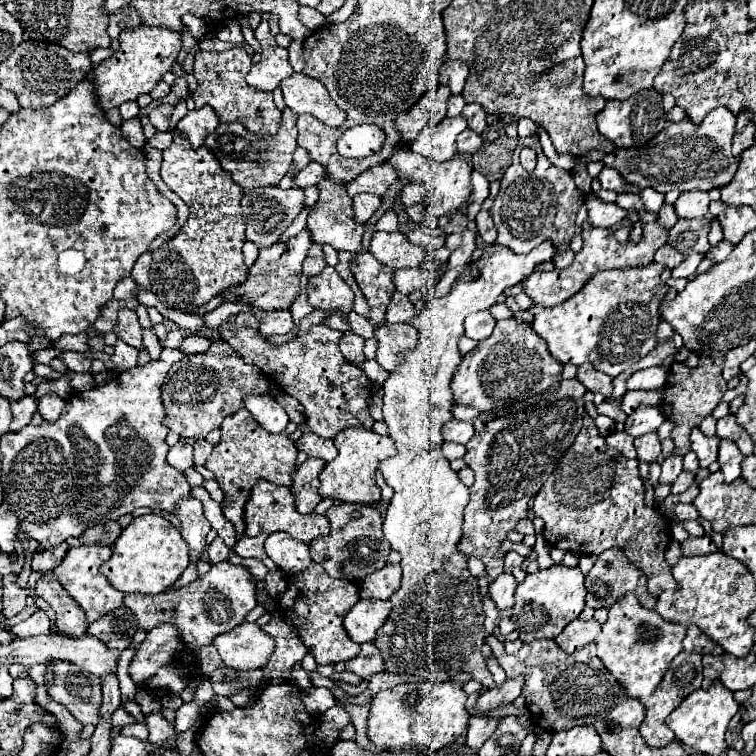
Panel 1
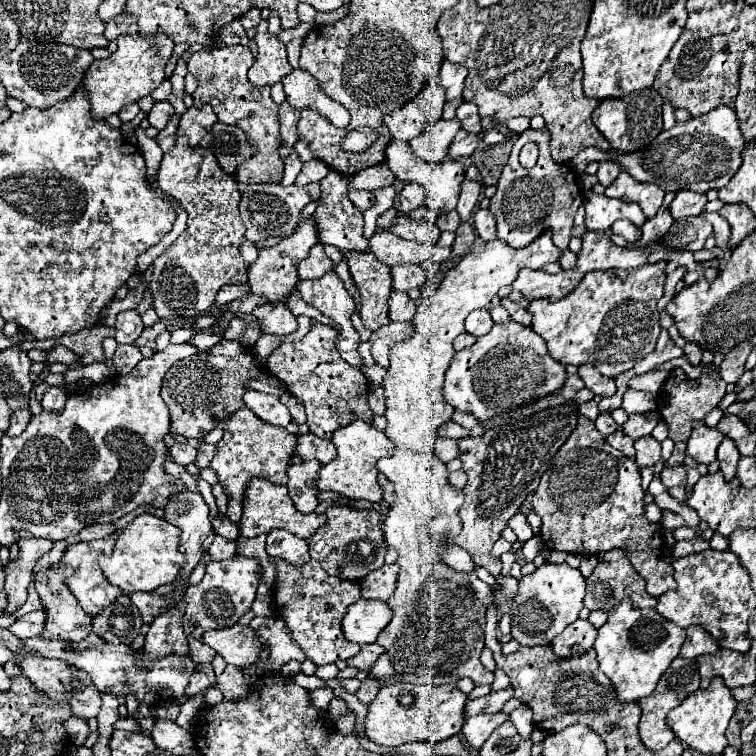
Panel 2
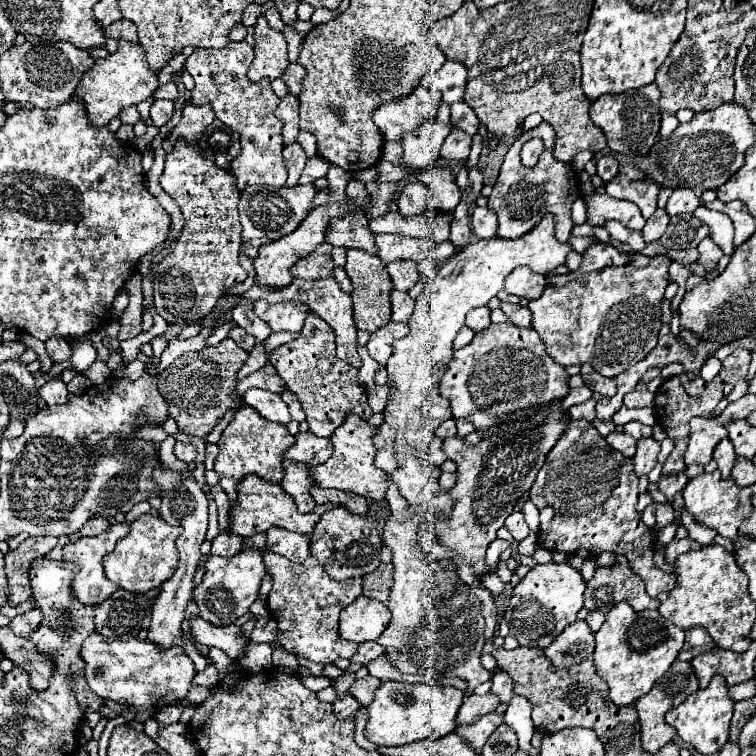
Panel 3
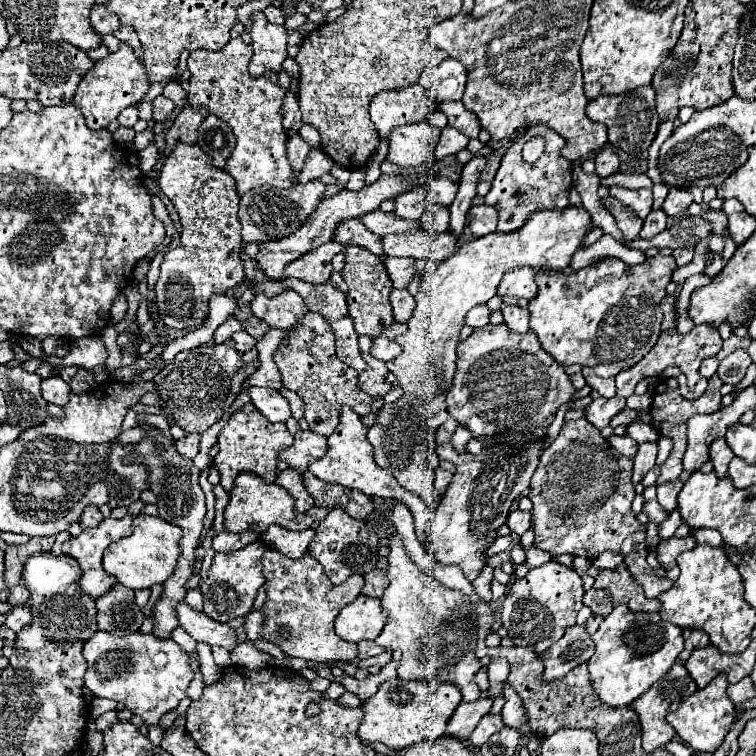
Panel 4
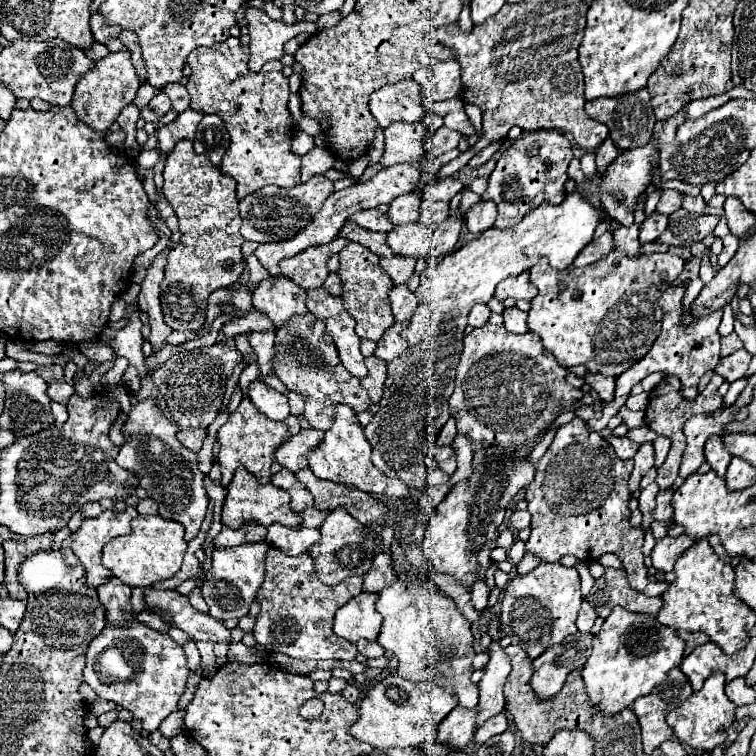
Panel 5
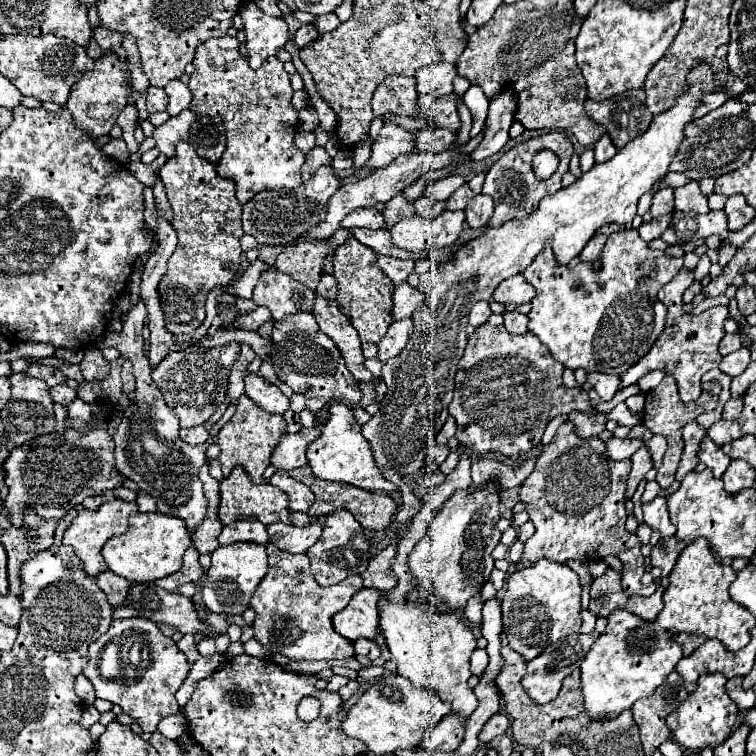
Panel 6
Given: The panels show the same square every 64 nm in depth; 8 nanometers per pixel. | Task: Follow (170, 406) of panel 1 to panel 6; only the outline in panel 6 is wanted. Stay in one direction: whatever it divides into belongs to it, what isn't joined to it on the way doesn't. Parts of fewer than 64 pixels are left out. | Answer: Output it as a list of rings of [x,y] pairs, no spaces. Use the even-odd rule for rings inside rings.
[[[236,342],[218,346],[218,348],[192,346],[182,352],[168,354],[158,364],[158,368],[152,370],[152,380],[162,392],[166,404],[178,416],[180,428],[192,428],[192,426],[206,424],[208,418],[216,412],[216,408],[224,402],[230,368],[238,360],[238,354],[240,354],[240,344]]]

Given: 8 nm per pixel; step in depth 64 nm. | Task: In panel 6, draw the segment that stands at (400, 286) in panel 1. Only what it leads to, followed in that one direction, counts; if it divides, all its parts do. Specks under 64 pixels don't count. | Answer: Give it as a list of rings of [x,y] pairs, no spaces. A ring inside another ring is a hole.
[[[378,256],[378,266],[394,284],[406,282],[406,278],[414,272],[414,260],[398,260],[398,258],[388,258],[388,256]]]

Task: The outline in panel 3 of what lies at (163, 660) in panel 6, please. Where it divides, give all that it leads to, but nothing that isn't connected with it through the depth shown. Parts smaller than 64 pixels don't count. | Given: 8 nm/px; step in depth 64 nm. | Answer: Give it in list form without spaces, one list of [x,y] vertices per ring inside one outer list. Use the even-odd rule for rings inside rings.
[[[96,632],[84,640],[80,648],[80,658],[86,662],[86,680],[98,696],[116,702],[124,700],[132,704],[138,712],[150,712],[152,716],[164,706],[184,700],[196,674],[192,660],[182,648],[162,650],[148,640],[140,642],[136,638],[126,642],[106,640]]]

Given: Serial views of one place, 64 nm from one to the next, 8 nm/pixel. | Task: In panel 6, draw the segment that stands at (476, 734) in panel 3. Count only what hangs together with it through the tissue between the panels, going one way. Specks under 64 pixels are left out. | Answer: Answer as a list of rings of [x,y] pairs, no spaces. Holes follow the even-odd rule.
[[[494,714],[486,724],[484,724],[484,728],[482,728],[482,732],[480,732],[480,736],[478,736],[478,740],[480,742],[490,742],[492,738],[496,738],[496,736],[500,736],[500,734],[504,734],[506,730],[508,730],[508,726],[510,726],[510,722],[508,722],[508,718],[504,716],[504,714]]]

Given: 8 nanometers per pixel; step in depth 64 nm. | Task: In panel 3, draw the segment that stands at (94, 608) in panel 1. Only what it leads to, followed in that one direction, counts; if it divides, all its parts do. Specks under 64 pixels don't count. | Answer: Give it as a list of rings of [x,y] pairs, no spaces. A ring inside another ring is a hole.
[[[114,524],[114,526],[110,526],[110,528],[108,528],[104,534],[100,534],[100,536],[80,538],[80,540],[76,540],[74,544],[66,544],[66,546],[64,546],[64,556],[62,556],[62,560],[68,560],[68,562],[74,562],[74,564],[80,566],[80,572],[74,576],[72,584],[78,584],[78,600],[80,600],[82,604],[86,604],[86,606],[102,604],[104,600],[108,600],[108,596],[112,596],[112,594],[118,590],[118,586],[112,584],[112,582],[104,576],[104,572],[100,570],[100,566],[102,566],[102,556],[108,554],[108,552],[114,548],[114,544],[116,544],[126,532],[128,532],[128,524]]]

